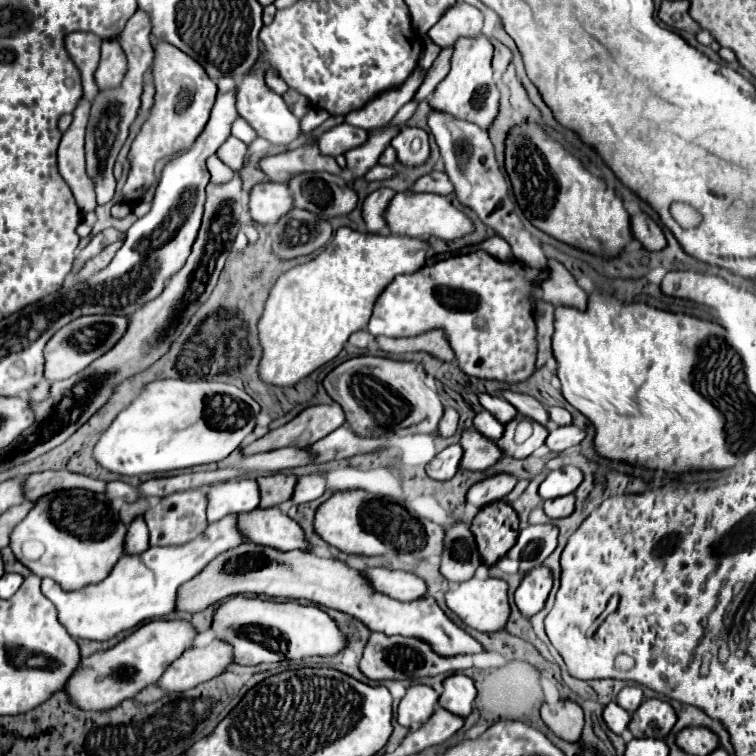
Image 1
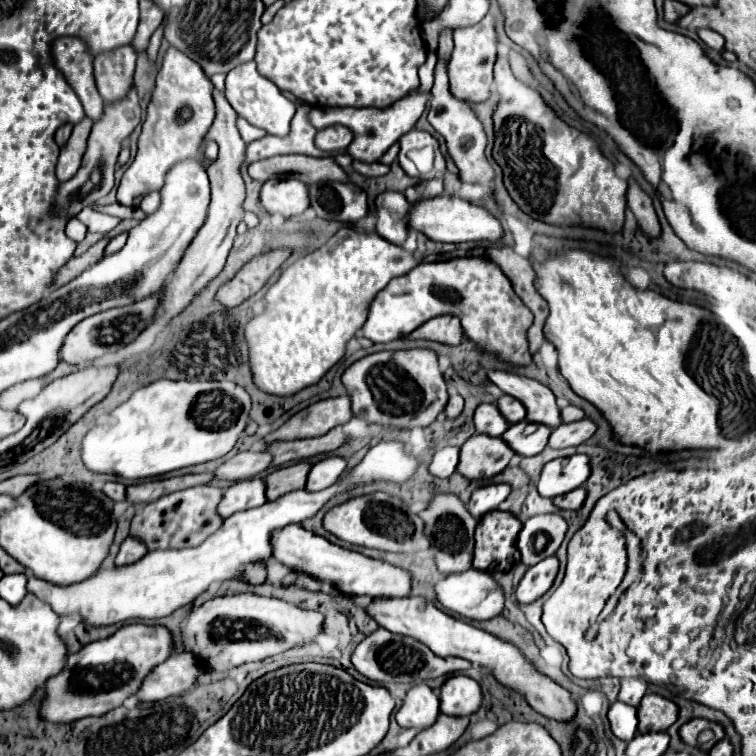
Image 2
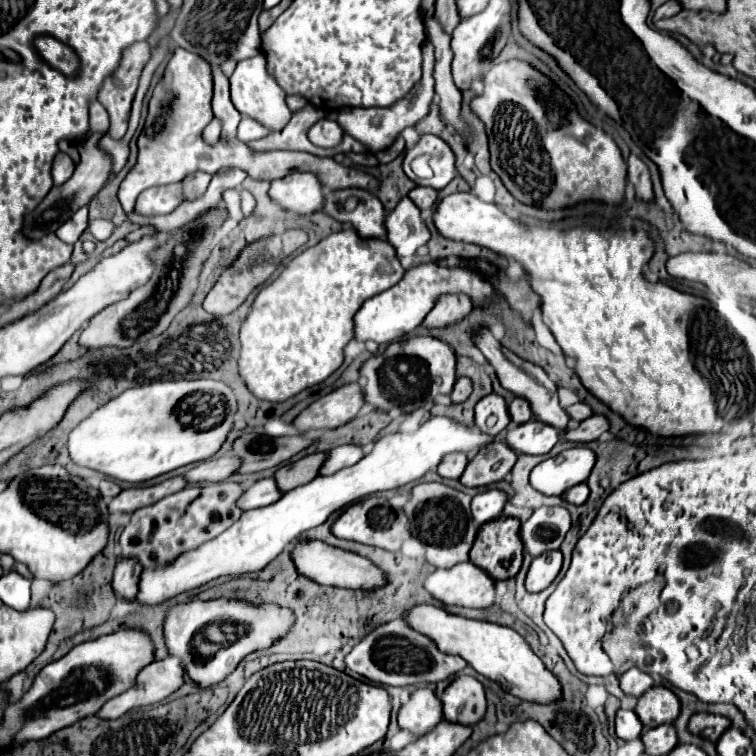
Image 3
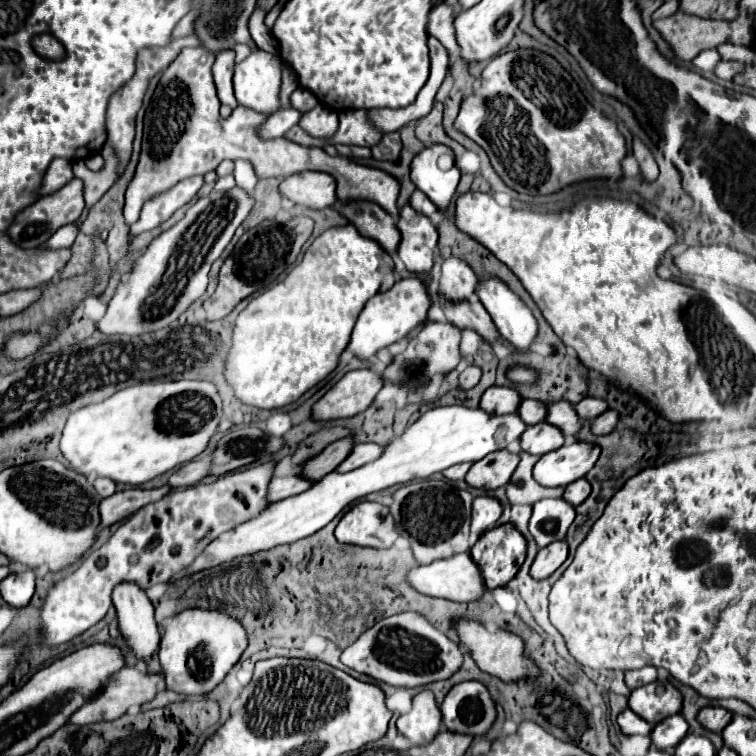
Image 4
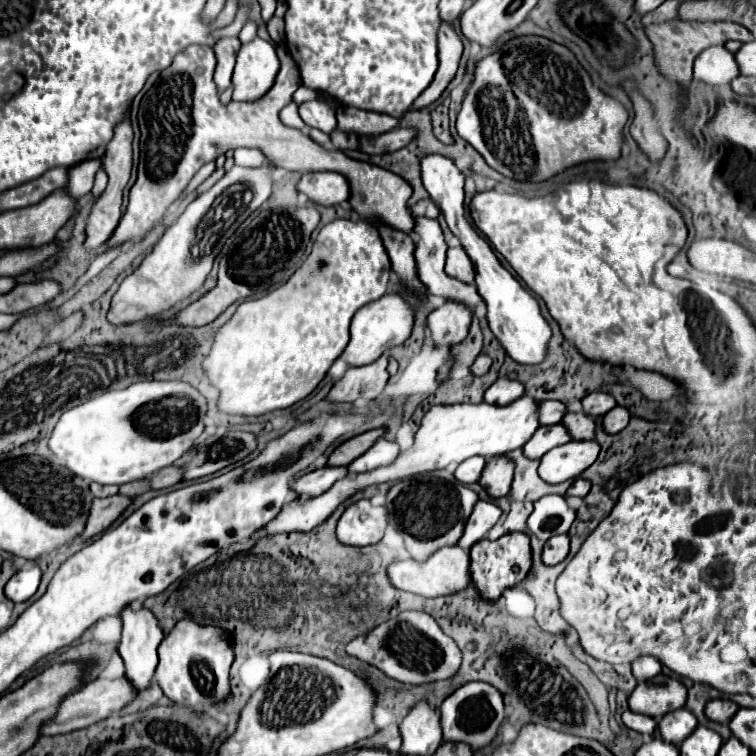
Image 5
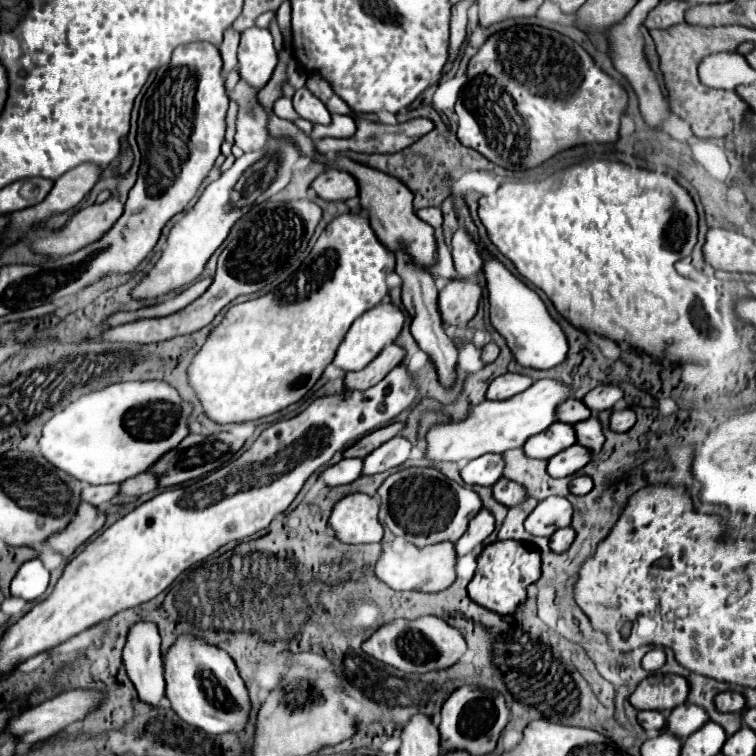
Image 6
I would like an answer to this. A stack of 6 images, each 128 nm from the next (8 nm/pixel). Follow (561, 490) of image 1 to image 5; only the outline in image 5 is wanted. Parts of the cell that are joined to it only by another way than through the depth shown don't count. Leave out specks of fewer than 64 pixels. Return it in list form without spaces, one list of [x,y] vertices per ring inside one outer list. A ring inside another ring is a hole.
[[[570,440],[568,444],[556,446],[540,458],[538,474],[548,484],[560,484],[578,478],[598,458],[600,444],[596,440]]]

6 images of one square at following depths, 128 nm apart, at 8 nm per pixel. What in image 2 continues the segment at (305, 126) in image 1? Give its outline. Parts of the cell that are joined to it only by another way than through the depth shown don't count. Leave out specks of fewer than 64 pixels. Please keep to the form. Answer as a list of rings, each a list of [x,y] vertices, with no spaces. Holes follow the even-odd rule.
[[[410,92],[406,94],[402,100],[398,100],[396,104],[388,106],[388,108],[312,108],[312,112],[308,114],[308,120],[312,120],[312,126],[316,130],[322,130],[326,126],[334,126],[334,124],[342,124],[346,128],[350,128],[354,132],[354,142],[348,146],[348,154],[354,160],[372,164],[378,162],[380,156],[394,144],[398,142],[398,138],[402,134],[406,134],[408,130],[414,128],[414,124],[418,122],[418,118],[424,112],[424,106],[428,102],[428,94],[420,94],[420,92]]]

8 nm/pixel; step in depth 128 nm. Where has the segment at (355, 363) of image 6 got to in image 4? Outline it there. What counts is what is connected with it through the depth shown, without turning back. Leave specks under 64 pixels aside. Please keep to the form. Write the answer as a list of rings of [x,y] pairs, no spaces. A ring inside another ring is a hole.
[[[418,276],[402,278],[388,292],[380,292],[366,302],[366,306],[360,312],[358,322],[354,326],[348,350],[352,350],[358,358],[374,360],[374,354],[380,348],[386,348],[386,346],[402,340],[412,328],[422,324],[426,320],[428,308],[430,308],[430,298],[428,298],[424,280],[420,280]]]

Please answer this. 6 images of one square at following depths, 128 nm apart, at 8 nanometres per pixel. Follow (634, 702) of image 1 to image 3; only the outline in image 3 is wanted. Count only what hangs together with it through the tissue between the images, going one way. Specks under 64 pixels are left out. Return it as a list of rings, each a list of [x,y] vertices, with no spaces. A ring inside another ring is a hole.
[[[630,668],[628,672],[624,672],[620,676],[620,688],[624,694],[628,696],[634,696],[634,698],[640,698],[644,690],[652,688],[652,676],[646,674],[646,672],[640,672],[638,668]]]

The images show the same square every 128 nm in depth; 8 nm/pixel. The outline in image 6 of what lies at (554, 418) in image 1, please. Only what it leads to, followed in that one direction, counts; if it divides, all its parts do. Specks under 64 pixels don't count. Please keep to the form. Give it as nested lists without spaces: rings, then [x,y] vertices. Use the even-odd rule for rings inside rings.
[[[596,386],[594,390],[590,390],[586,396],[584,396],[584,404],[594,412],[602,412],[602,410],[610,410],[614,408],[614,404],[622,398],[622,390],[618,386]]]

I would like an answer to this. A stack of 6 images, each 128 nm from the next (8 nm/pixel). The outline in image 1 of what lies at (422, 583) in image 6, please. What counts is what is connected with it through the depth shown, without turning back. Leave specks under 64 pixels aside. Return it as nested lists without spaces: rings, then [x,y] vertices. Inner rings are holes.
[[[481,564],[472,580],[456,584],[446,594],[446,604],[452,612],[458,614],[458,618],[480,632],[500,632],[506,628],[506,622],[510,618],[510,604],[508,604],[508,584],[504,580],[490,577],[488,567]]]

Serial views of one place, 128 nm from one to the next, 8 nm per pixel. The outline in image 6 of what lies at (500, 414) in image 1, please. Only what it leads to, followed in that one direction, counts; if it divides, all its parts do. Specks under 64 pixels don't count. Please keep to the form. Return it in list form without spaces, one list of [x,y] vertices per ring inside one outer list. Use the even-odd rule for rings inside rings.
[[[574,398],[566,400],[556,410],[556,420],[566,422],[566,424],[576,424],[578,420],[586,420],[590,416],[592,416],[592,412],[586,408],[586,404],[582,400],[574,400]]]

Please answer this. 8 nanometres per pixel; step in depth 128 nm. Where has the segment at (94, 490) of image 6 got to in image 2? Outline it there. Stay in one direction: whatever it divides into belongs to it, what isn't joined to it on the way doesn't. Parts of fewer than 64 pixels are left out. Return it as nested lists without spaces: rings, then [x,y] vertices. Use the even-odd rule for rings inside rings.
[[[106,482],[104,494],[114,502],[122,502],[122,500],[126,500],[126,486],[120,482]]]

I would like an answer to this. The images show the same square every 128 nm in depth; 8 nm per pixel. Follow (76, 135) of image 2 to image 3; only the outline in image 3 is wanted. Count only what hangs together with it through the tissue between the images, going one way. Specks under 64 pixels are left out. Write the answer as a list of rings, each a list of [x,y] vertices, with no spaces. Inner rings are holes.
[[[58,154],[56,158],[54,158],[54,166],[52,166],[52,178],[54,178],[54,184],[58,186],[58,184],[64,184],[70,176],[72,176],[72,172],[74,172],[74,162],[72,162],[72,158],[68,156],[68,154]]]

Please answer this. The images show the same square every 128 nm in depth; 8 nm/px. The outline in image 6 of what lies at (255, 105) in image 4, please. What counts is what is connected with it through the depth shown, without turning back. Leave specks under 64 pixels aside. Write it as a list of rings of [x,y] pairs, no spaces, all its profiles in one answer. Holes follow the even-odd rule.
[[[254,26],[244,30],[238,48],[240,80],[248,80],[252,88],[264,88],[272,78],[276,64],[278,64],[278,56],[268,28]]]

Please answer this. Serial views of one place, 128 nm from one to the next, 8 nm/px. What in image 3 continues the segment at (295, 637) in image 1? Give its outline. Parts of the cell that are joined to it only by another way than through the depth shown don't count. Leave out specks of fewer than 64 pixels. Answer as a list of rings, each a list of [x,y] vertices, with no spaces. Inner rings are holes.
[[[214,598],[206,602],[192,600],[188,604],[178,604],[170,608],[166,614],[164,632],[170,654],[182,660],[186,682],[206,688],[222,682],[230,672],[234,672],[234,668],[240,664],[244,656],[256,650],[270,648],[276,640],[284,638],[292,624],[294,614],[290,608],[280,608],[274,604],[256,606],[248,600]]]

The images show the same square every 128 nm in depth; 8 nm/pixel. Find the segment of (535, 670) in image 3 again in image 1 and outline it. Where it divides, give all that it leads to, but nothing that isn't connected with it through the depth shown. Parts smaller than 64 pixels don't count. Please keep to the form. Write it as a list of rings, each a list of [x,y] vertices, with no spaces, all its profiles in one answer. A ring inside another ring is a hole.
[[[244,542],[236,548],[230,548],[228,552],[222,552],[220,556],[210,560],[196,578],[188,580],[188,584],[182,584],[176,598],[176,612],[204,612],[208,606],[238,594],[290,600],[304,598],[320,606],[346,612],[364,622],[372,632],[420,638],[428,642],[432,650],[436,650],[436,654],[440,656],[476,654],[476,650],[482,652],[482,646],[470,634],[458,628],[430,596],[416,602],[396,602],[394,598],[376,592],[368,584],[368,578],[360,570],[350,568],[346,562],[334,558],[320,558],[312,550],[280,552],[276,548],[252,542]],[[560,700],[556,704],[544,704],[542,720],[562,740],[576,742],[582,736],[584,714],[582,714],[582,708],[570,700]]]

